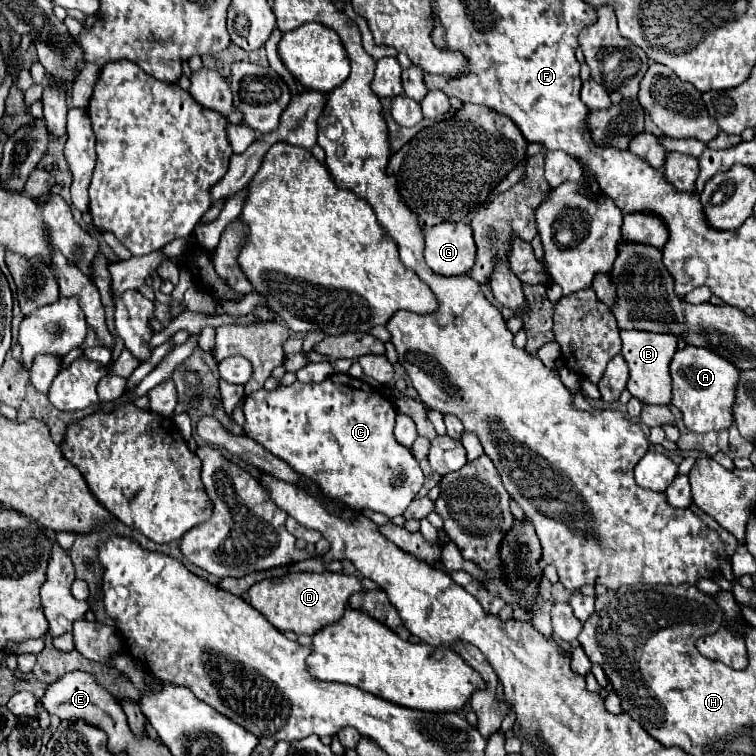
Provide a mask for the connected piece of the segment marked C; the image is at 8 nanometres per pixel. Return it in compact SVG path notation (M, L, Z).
M330 374L320 384L294 382L290 386L278 386L276 390L258 390L248 396L244 406L244 432L252 440L260 442L274 456L288 462L298 474L312 480L320 490L350 508L382 512L388 518L404 514L408 504L416 498L422 488L424 474L420 464L408 448L394 442L394 418L396 408L370 384L352 378L348 374Z

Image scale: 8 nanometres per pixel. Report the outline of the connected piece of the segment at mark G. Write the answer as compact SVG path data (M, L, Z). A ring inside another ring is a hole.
M442 222L438 226L432 226L424 238L424 258L436 274L458 276L466 274L474 266L476 244L470 224Z

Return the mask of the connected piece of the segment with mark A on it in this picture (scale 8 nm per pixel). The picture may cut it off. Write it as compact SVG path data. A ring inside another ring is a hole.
M688 344L674 352L670 362L670 376L674 394L672 404L682 412L686 428L690 428L692 432L718 432L732 426L734 382L738 382L738 370L730 366L730 362L718 358L718 354L706 348Z

